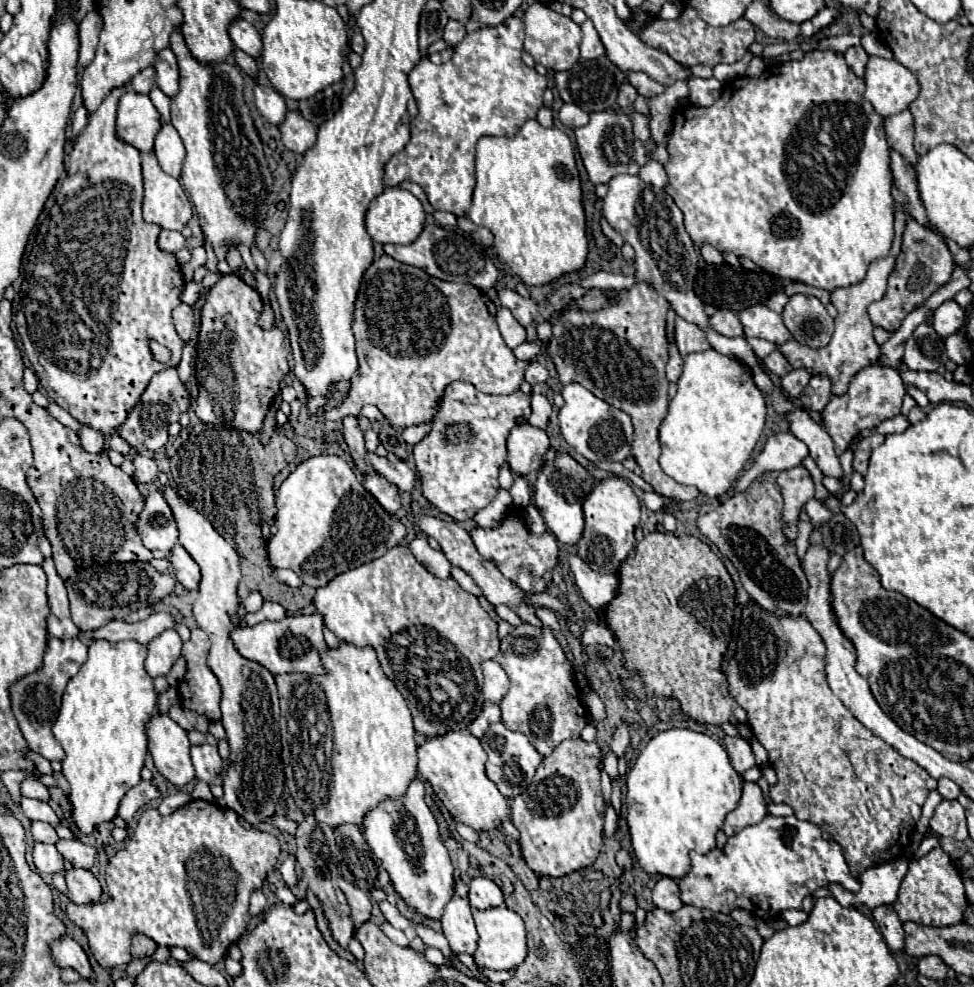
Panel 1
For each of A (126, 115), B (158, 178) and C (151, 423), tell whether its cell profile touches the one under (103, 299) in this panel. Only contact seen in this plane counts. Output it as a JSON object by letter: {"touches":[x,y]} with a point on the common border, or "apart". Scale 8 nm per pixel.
{"A":{"touches":[116,129]},"B":{"touches":[143,196]},"C":{"touches":[143,392]}}

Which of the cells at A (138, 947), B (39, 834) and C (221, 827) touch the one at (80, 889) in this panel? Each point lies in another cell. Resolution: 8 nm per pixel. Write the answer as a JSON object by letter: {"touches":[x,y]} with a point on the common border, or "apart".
{"A":"apart","B":"apart","C":{"touches":[84,904]}}

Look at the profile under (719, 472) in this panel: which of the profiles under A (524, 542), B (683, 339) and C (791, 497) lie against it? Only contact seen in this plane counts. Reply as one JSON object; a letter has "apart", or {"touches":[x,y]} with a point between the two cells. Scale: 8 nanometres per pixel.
{"A":"apart","B":{"touches":[697,351]},"C":"apart"}

